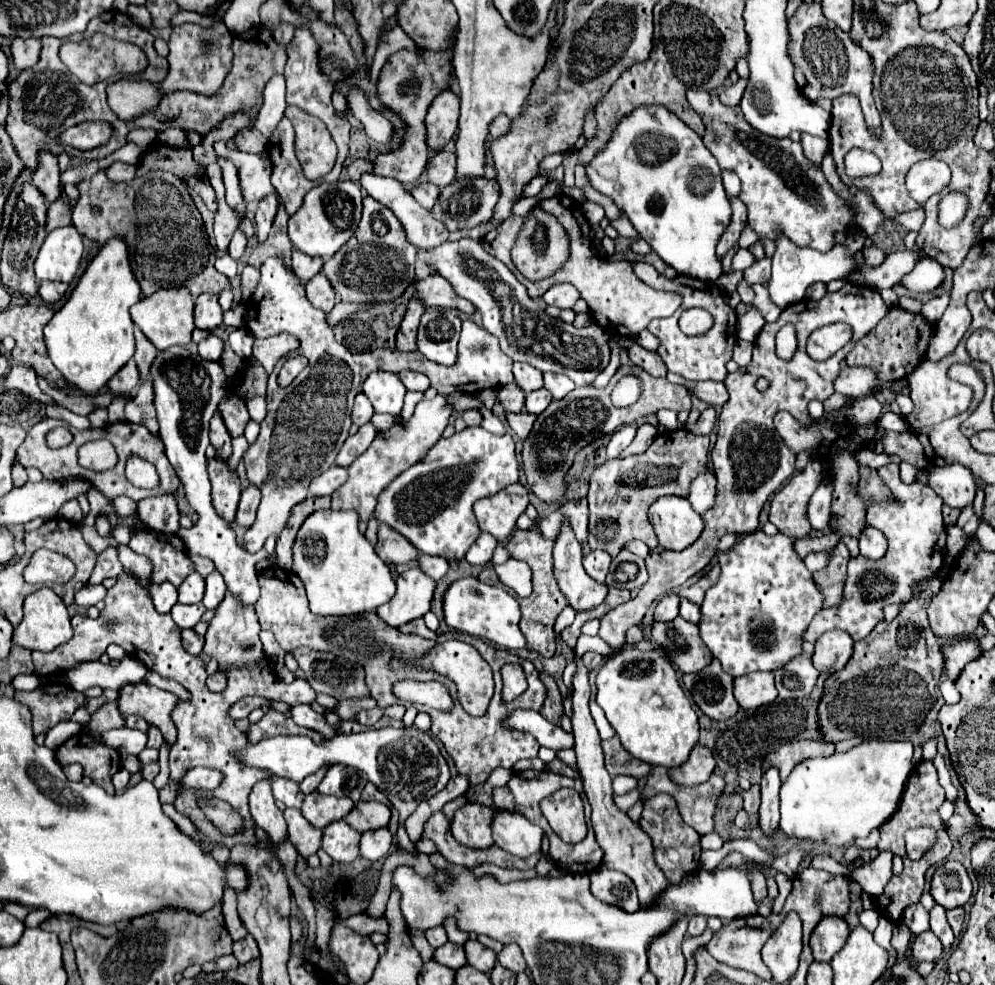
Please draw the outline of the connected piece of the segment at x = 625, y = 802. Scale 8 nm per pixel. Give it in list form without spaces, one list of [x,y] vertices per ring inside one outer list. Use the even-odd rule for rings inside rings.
[[[634,788],[634,792],[628,792],[628,794],[624,794],[624,796],[614,796],[614,802],[616,802],[616,806],[618,806],[620,810],[628,812],[630,806],[632,806],[638,798],[640,798],[640,792],[638,792],[638,788]]]

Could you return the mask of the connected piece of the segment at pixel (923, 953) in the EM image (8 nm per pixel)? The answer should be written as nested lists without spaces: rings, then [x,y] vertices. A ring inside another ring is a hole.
[[[930,930],[914,936],[910,950],[914,962],[938,962],[942,956],[942,944]]]

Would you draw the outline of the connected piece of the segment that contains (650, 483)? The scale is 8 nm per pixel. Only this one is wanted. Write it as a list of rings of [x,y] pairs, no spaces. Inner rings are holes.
[[[688,430],[662,432],[644,454],[628,456],[624,460],[610,460],[596,468],[588,490],[590,548],[600,548],[610,556],[616,556],[622,544],[636,538],[642,540],[650,550],[656,550],[658,540],[648,520],[650,504],[660,496],[688,498],[690,482],[702,472],[708,472],[708,448],[710,440],[706,436],[696,436]]]

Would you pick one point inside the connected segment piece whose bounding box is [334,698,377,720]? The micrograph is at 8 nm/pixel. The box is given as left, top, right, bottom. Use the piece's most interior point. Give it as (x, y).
(347, 709)

